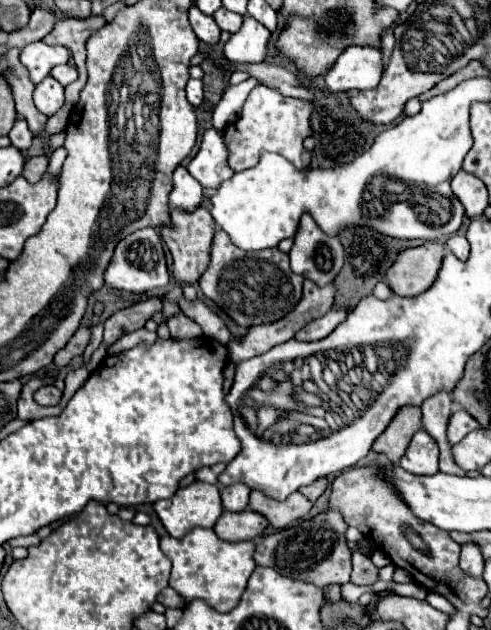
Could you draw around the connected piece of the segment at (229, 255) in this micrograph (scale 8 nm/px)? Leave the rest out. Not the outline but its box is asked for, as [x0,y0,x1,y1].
[200,230,304,326]

